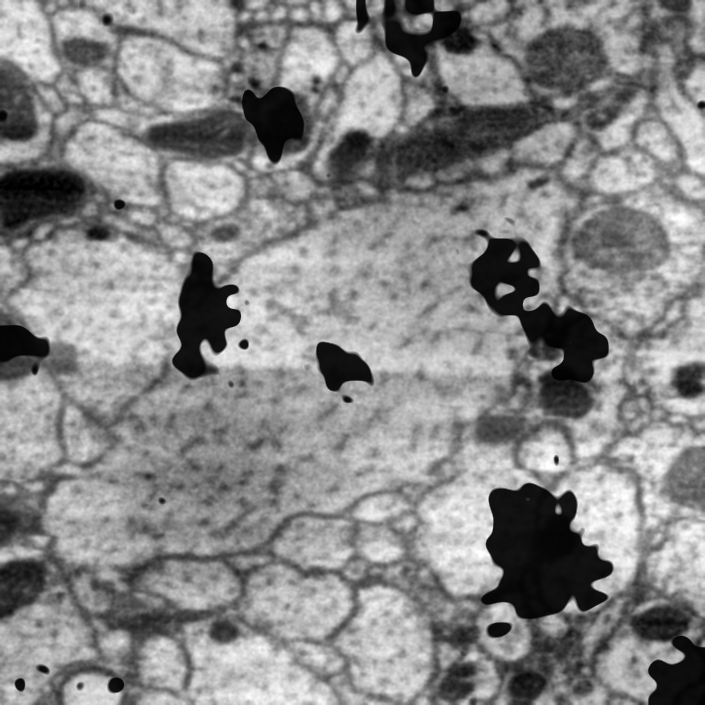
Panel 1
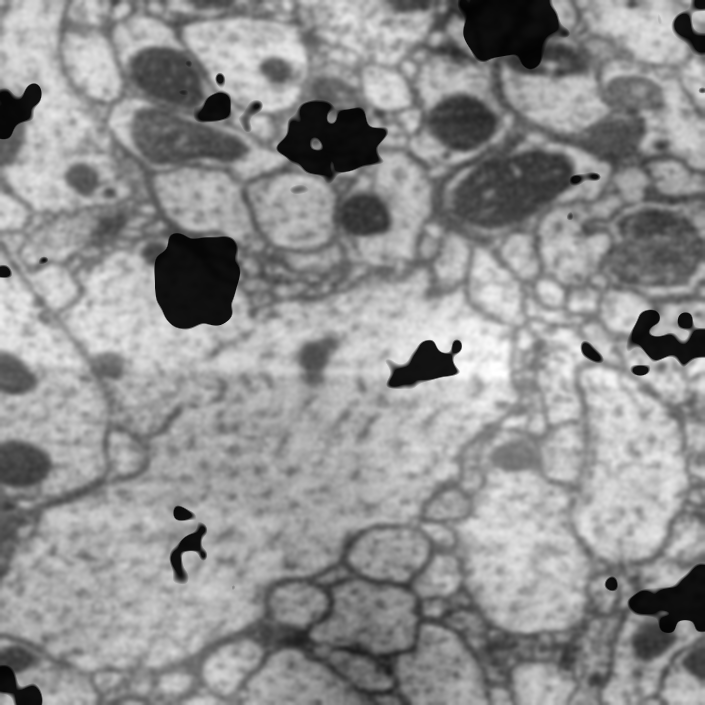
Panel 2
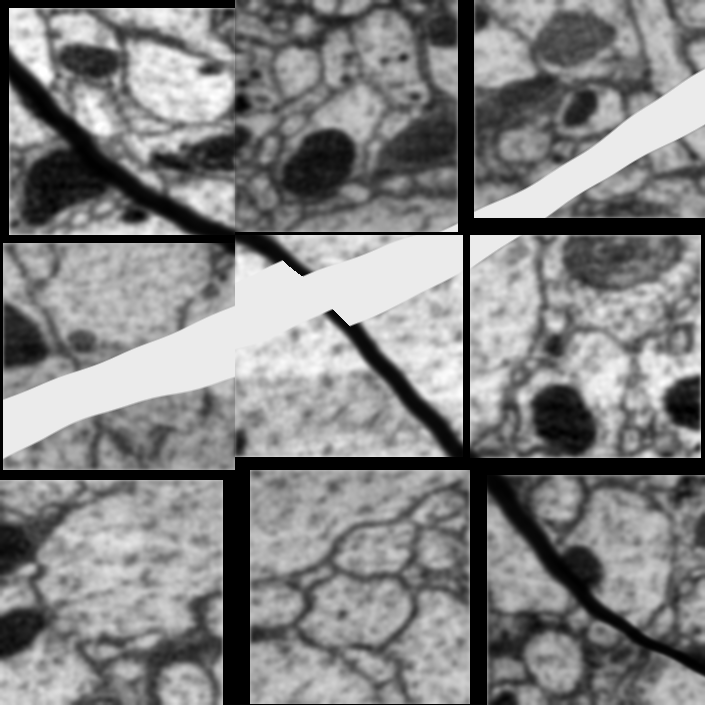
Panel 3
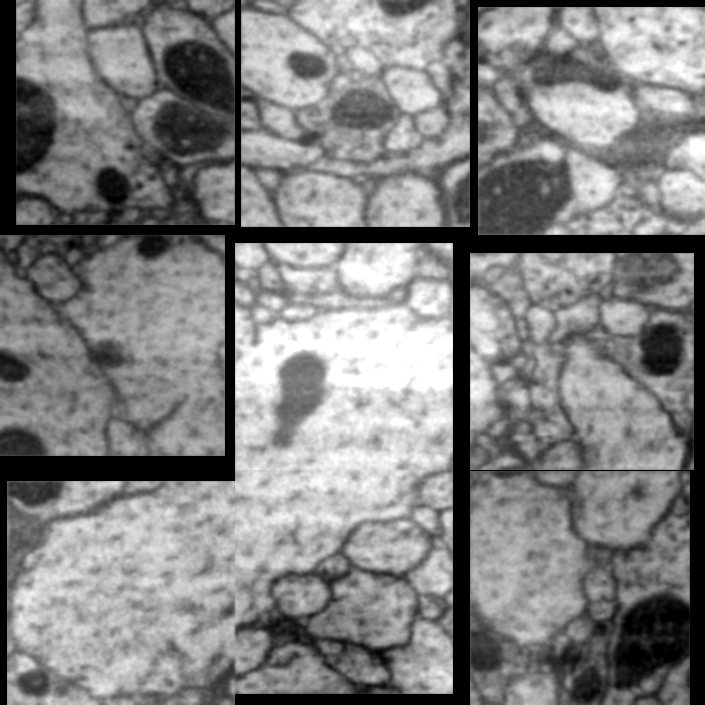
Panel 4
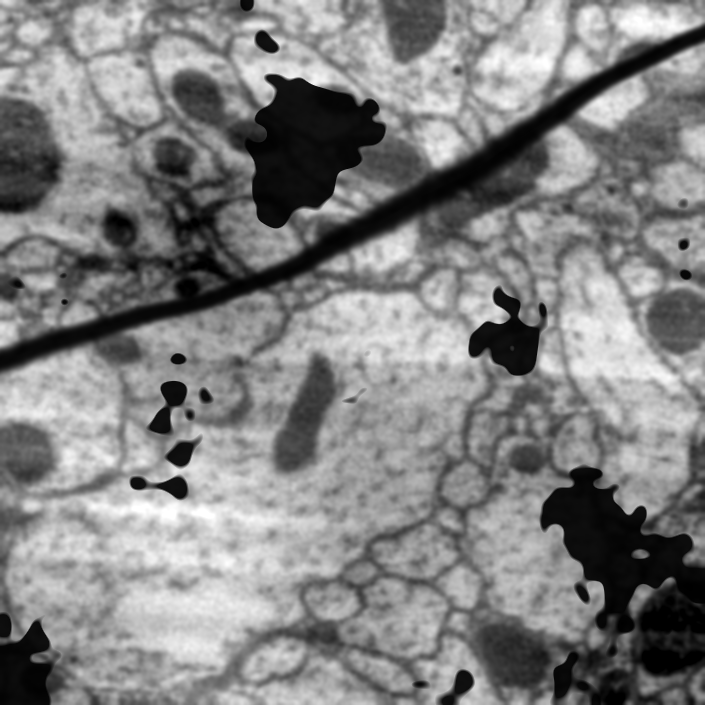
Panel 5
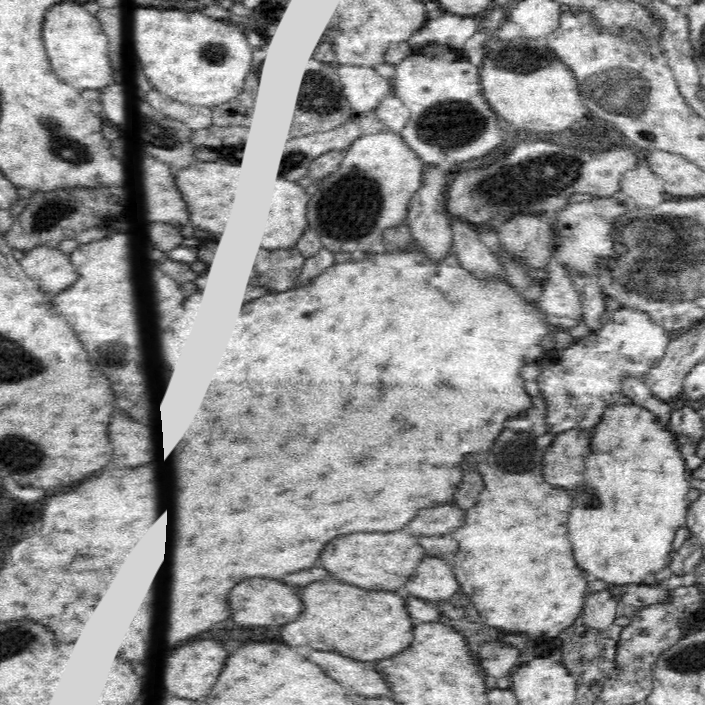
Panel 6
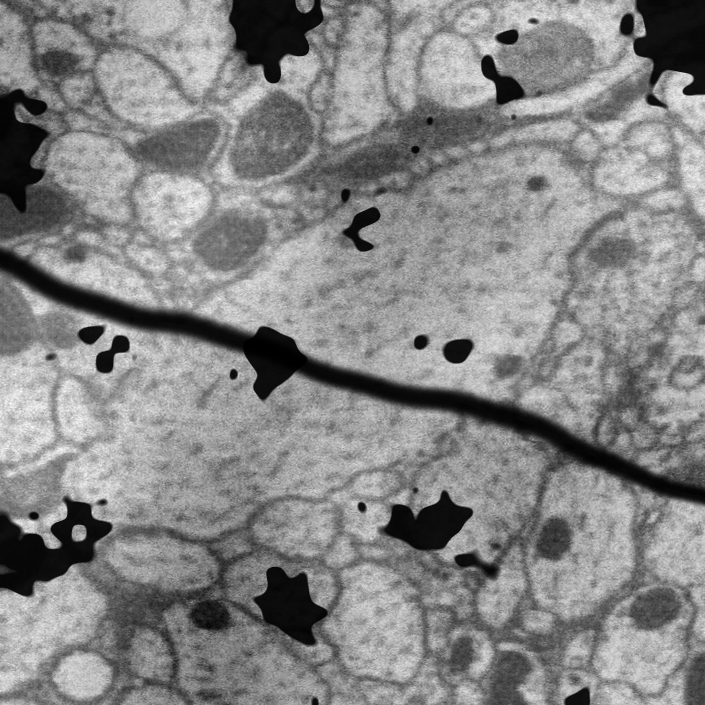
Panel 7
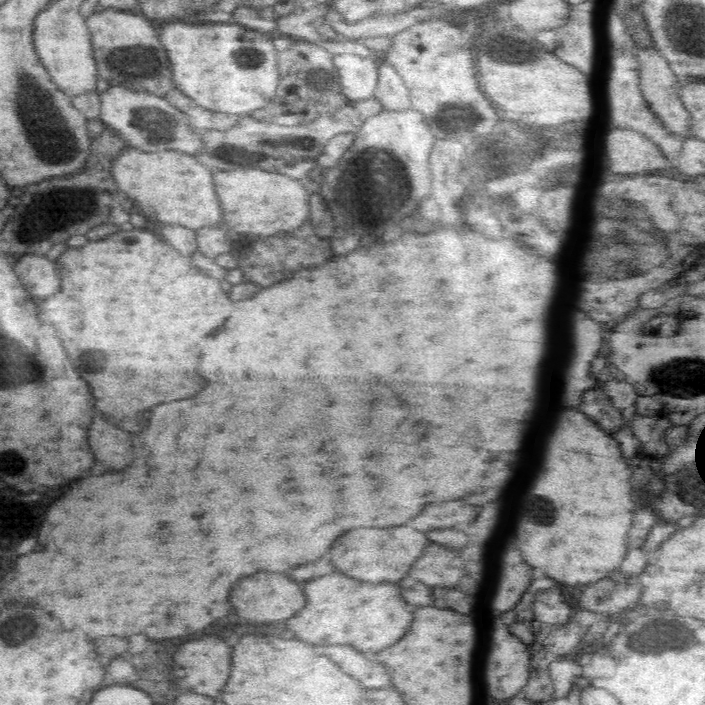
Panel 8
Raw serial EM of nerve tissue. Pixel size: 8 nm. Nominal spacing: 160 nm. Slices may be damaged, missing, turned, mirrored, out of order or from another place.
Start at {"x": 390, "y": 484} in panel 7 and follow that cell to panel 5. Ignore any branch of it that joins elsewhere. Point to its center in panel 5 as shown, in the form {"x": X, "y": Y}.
{"x": 467, "y": 485}

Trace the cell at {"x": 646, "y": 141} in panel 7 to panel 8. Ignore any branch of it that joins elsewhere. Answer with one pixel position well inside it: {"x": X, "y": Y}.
{"x": 632, "y": 154}

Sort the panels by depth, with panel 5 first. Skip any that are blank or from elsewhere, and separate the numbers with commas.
5, 4, 2, 6, 8, 3, 1, 7

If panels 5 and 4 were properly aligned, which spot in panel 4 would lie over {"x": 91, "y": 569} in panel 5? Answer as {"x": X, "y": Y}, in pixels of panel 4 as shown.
{"x": 103, "y": 592}

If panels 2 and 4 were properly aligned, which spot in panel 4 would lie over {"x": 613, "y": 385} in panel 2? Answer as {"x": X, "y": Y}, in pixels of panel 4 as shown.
{"x": 601, "y": 403}

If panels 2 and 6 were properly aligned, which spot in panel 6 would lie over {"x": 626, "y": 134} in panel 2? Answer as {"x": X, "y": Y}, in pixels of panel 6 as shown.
{"x": 629, "y": 138}

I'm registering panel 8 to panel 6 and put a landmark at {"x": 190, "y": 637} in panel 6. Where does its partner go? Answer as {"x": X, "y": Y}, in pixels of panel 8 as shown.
{"x": 219, "y": 634}

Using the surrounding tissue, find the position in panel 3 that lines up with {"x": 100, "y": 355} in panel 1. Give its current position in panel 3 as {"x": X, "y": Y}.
{"x": 108, "y": 336}

